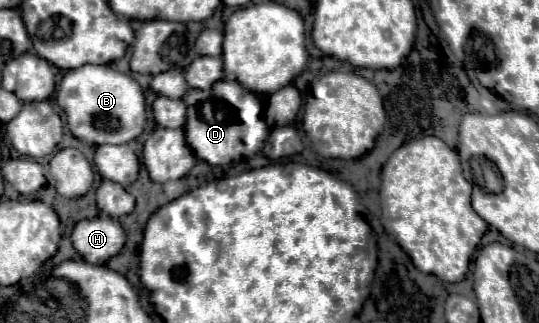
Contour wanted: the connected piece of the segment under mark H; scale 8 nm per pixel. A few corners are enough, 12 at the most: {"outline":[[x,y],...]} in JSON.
{"outline":[[100,212],[78,221],[70,239],[82,259],[104,265],[126,235]]}

